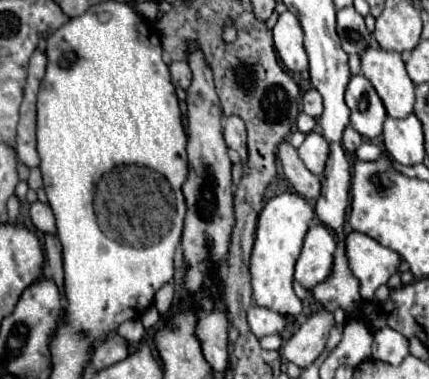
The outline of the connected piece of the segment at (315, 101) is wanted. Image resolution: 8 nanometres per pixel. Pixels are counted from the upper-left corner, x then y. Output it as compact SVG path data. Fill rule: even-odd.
M314 88L308 90L308 92L304 94L304 98L302 98L302 112L306 112L306 114L312 116L312 118L318 118L318 116L322 114L322 110L324 110L322 96L320 96Z

